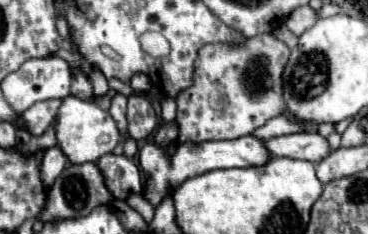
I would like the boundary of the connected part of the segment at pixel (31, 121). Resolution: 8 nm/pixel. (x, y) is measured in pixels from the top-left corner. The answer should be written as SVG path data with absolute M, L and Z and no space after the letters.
M45 100L45 102L37 102L33 104L29 110L25 110L21 116L25 120L27 132L31 136L41 136L45 134L45 130L53 124L57 108L59 108L61 100Z

